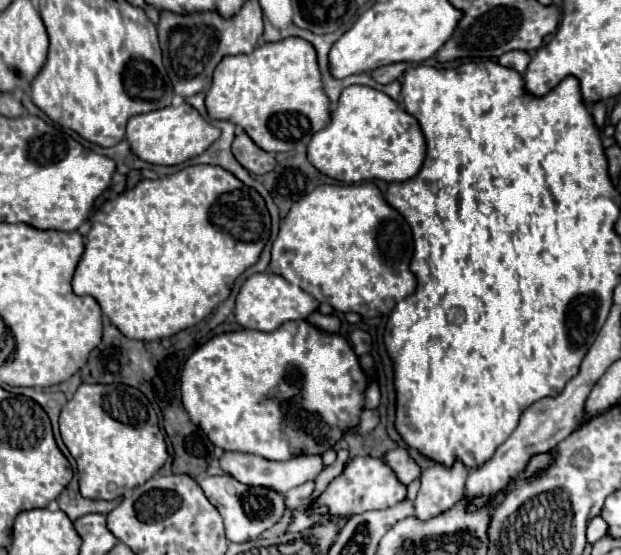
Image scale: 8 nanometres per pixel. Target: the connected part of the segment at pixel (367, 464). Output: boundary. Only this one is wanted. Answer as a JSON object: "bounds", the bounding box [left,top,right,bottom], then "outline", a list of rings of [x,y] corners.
{"bounds":[317,458,407,516],"outline":[[[353,458],[345,470],[327,486],[327,490],[319,496],[317,504],[327,504],[333,516],[347,516],[347,514],[363,514],[367,510],[381,510],[395,506],[397,502],[405,500],[407,486],[403,486],[391,466],[383,462],[383,458]]]}

